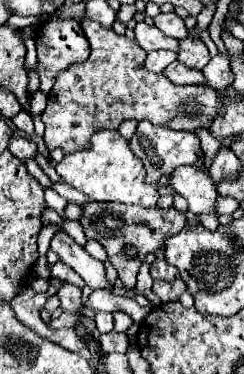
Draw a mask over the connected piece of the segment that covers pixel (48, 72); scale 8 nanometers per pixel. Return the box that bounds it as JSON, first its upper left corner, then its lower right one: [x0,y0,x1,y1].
[36,20,90,94]

